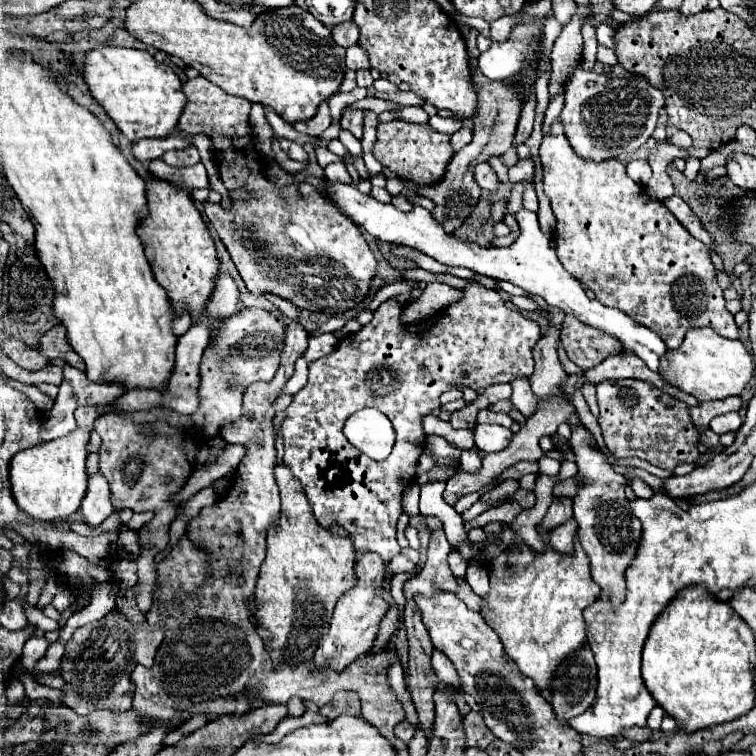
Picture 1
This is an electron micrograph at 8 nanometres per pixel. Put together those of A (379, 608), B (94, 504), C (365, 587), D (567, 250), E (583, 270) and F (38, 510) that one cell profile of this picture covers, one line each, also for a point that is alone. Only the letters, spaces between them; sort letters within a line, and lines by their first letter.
A C
B
D E
F

